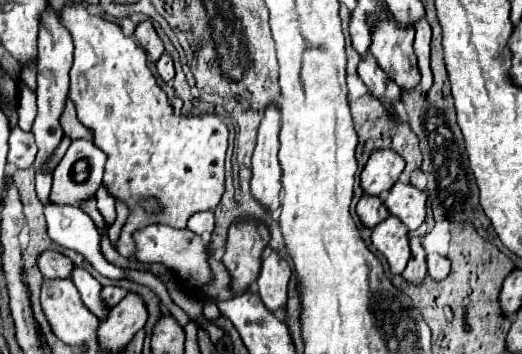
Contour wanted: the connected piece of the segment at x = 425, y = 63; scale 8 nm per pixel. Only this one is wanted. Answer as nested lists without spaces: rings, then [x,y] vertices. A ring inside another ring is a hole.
[[[422,17],[414,23],[416,29],[416,41],[414,41],[414,49],[418,55],[418,69],[420,69],[420,89],[426,91],[428,87],[432,87],[432,71],[430,71],[430,25],[428,21]]]

